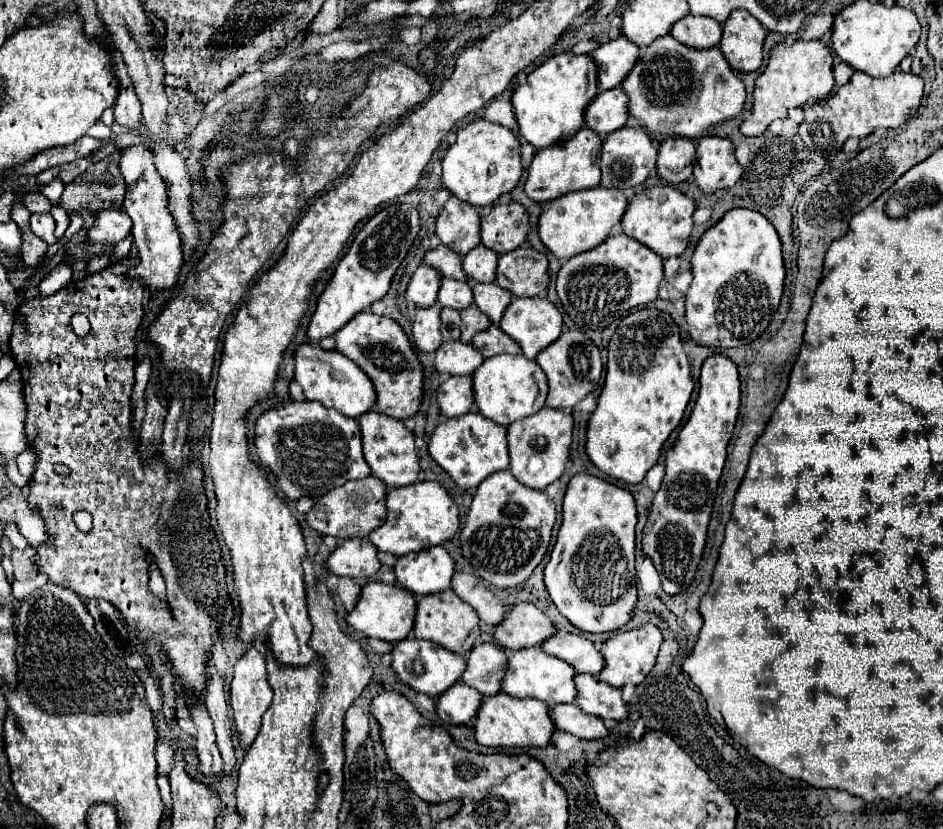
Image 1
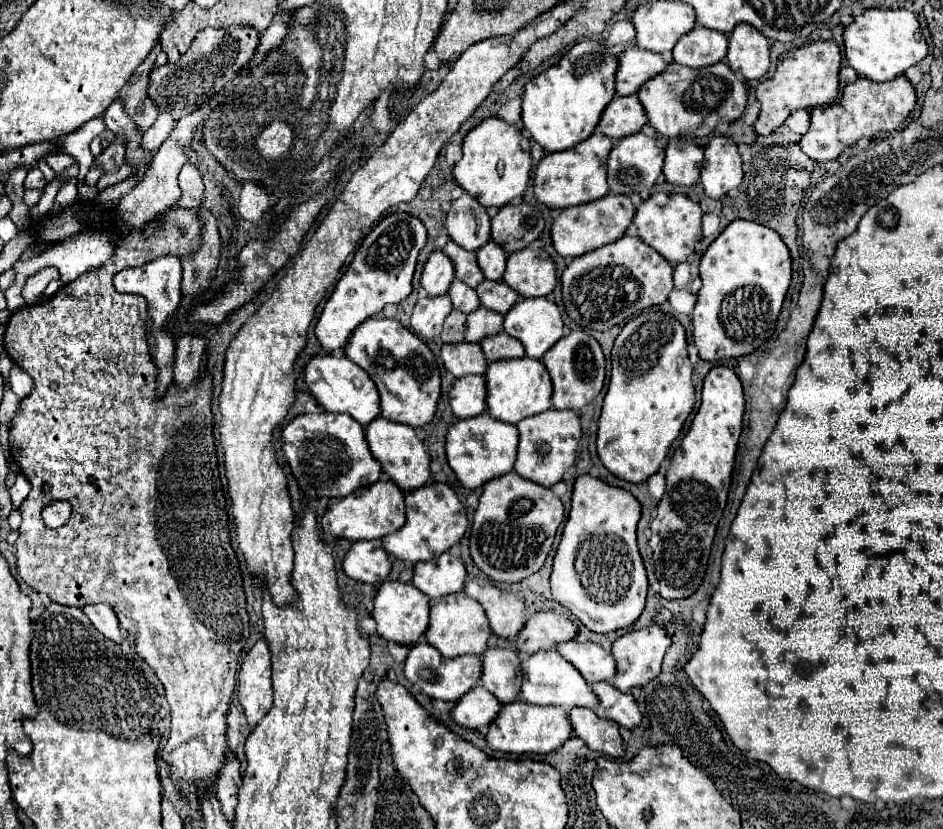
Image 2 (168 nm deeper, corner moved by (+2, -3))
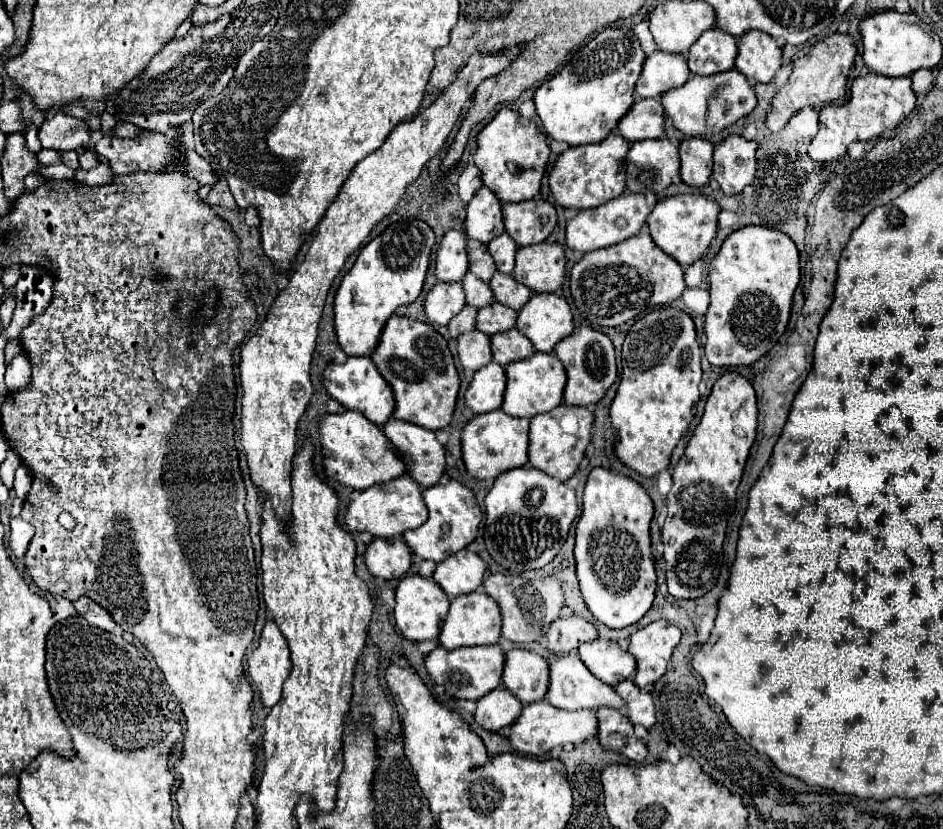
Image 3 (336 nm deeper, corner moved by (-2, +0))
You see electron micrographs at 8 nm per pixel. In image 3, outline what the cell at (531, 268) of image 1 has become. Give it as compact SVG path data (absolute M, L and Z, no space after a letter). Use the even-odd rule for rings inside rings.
M531 244L517 250L513 276L533 292L555 292L565 282L565 250L561 244Z

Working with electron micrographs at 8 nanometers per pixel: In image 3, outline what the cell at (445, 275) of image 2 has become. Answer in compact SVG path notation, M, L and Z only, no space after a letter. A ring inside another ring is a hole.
M449 230L437 248L435 274L441 282L459 282L469 270L467 234L463 230Z

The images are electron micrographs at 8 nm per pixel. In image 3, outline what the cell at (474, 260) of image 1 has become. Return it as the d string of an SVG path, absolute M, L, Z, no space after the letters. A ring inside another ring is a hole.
M501 234L489 242L489 252L495 258L499 272L505 272L505 274L513 272L515 250L517 250L517 244L509 238L509 234Z

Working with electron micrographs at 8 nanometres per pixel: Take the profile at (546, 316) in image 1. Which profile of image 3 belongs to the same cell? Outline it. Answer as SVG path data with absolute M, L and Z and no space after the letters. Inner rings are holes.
M551 292L551 294L533 294L531 300L519 312L517 330L521 334L525 334L533 342L535 350L551 352L559 340L567 338L573 332L571 308L569 308L567 300L563 296L559 296L559 294L555 294L555 292Z

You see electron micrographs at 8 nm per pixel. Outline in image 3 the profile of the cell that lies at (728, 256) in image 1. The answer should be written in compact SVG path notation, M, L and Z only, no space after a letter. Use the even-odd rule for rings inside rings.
M745 226L733 232L721 246L719 254L709 266L711 278L711 304L705 314L705 356L711 366L751 366L759 358L763 358L783 336L789 316L793 294L801 278L799 266L799 250L787 234L777 230L759 228L759 226Z

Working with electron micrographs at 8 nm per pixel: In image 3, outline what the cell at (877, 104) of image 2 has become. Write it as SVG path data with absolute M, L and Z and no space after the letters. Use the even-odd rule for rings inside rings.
M875 72L855 78L851 86L851 98L845 104L825 106L819 114L819 132L809 144L809 156L817 162L829 162L847 152L847 146L855 140L871 140L877 138L877 132L885 128L895 128L901 124L911 110L915 108L915 92L911 88L911 78L889 78Z

